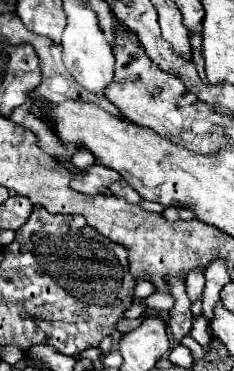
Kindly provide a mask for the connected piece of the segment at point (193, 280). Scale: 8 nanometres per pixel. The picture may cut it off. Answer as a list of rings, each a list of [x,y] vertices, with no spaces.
[[[192,268],[186,274],[186,290],[190,300],[198,300],[202,296],[202,288],[204,288],[204,270],[202,268]]]

